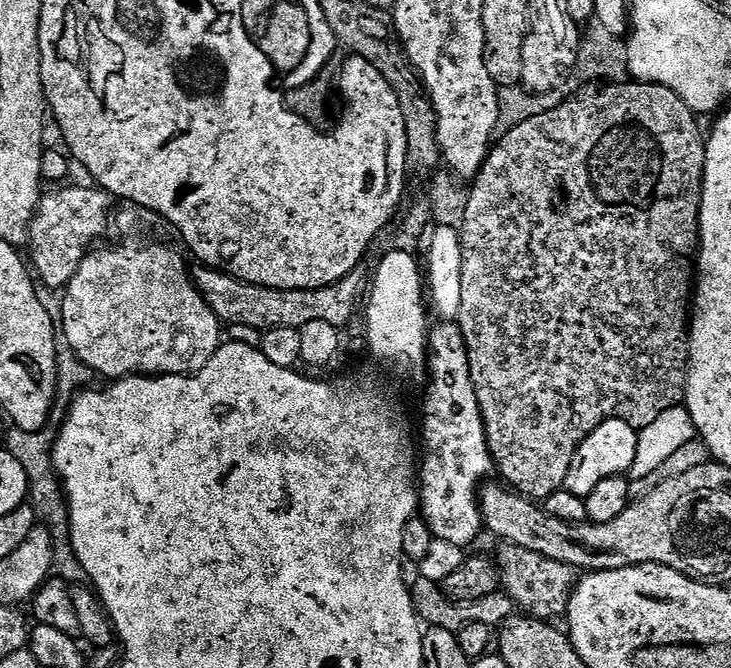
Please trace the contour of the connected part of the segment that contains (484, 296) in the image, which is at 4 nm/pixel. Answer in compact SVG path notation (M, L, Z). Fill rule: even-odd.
M639 82L585 84L583 88L573 91L571 95L569 100L561 99L560 104L554 110L550 110L546 114L538 114L538 118L530 118L530 122L522 122L522 126L514 126L514 130L503 133L493 143L479 174L471 181L470 187L467 189L466 220L459 230L462 246L462 306L458 323L460 333L464 335L464 341L468 347L470 372L478 394L480 413L484 419L488 448L492 451L492 459L498 472L505 476L503 479L521 496L533 502L546 501L550 498L550 494L564 488L566 474L570 474L570 466L574 462L578 446L582 446L582 442L595 428L613 418L626 422L637 430L650 426L650 422L654 422L654 418L658 418L658 414L666 414L666 410L681 407L685 403L684 391L688 389L690 301L694 296L694 265L698 260L700 246L700 195L704 185L704 167L706 166L706 136L703 131L700 133L699 122L701 121L678 94L667 89L666 86L658 84L641 84Z

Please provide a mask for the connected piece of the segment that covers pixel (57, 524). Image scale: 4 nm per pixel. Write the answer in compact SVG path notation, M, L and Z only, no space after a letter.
M60 348L60 355L56 357L58 371L56 373L56 400L52 404L52 414L48 417L48 427L45 432L22 432L12 430L6 441L6 447L18 462L22 462L22 470L26 470L28 479L28 500L32 509L36 511L37 521L47 528L52 541L54 542L54 562L52 571L61 580L67 580L69 585L75 586L85 583L88 580L86 570L82 562L74 554L72 545L72 535L68 525L68 501L64 498L64 485L60 483L52 466L52 457L49 455L53 444L56 443L56 436L60 433L60 428L72 409L72 403L79 393L89 387L88 384L94 379L94 373L80 360L72 360L68 356L68 348Z

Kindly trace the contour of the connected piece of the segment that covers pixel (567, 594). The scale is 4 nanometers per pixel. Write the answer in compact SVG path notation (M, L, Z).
M504 544L501 549L494 556L496 567L500 569L500 583L517 607L538 620L552 622L557 619L555 616L563 617L568 610L572 589L578 583L577 569L569 564L554 562L554 558L534 554L534 550L526 550L522 546Z

